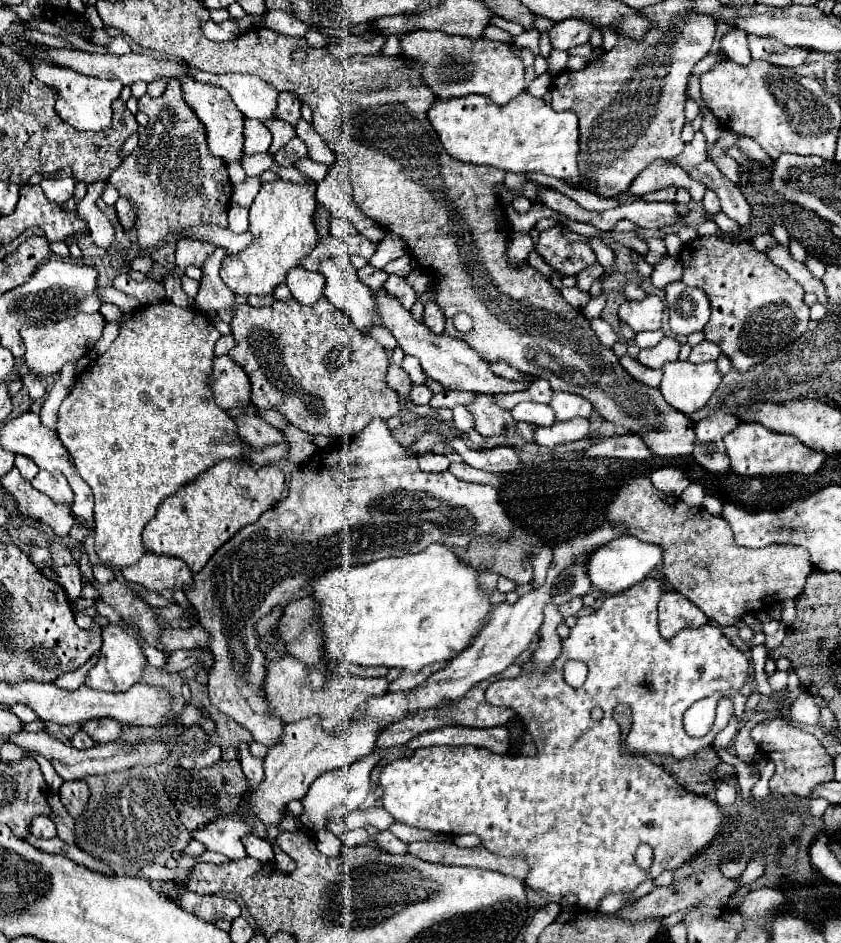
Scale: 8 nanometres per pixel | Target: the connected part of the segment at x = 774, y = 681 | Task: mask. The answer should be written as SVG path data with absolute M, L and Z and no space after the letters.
M776 671L770 679L768 679L770 687L776 691L776 697L782 697L784 689L788 687L788 673L782 673L782 671Z

